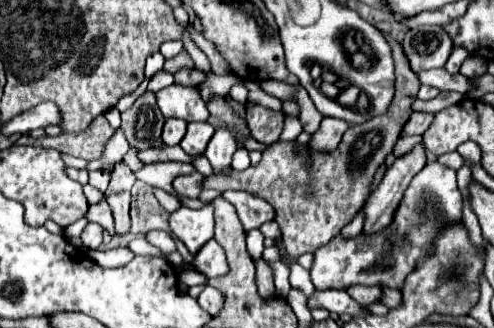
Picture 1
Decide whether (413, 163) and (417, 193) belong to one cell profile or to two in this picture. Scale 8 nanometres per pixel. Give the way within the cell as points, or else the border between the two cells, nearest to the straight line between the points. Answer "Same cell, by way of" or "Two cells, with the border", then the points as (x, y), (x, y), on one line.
Two cells, with the border (362, 232), (364, 236), (374, 236), (374, 234), (382, 233), (391, 225), (399, 205), (402, 204), (405, 191), (409, 188), (415, 175), (426, 164)

